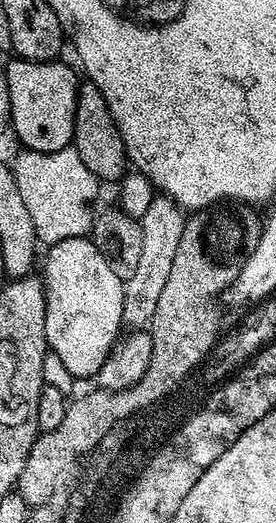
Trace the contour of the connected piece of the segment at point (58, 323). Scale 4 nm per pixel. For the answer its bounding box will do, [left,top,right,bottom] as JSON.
[42,236,124,378]

